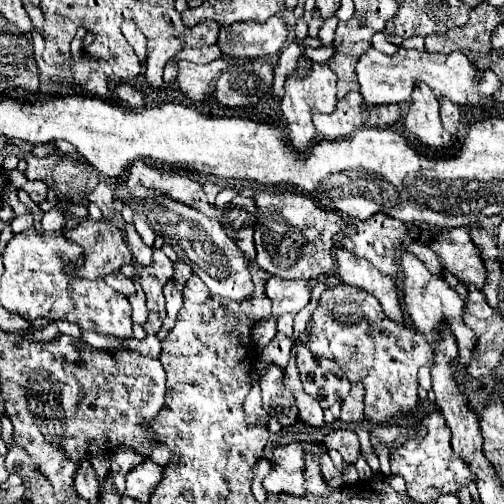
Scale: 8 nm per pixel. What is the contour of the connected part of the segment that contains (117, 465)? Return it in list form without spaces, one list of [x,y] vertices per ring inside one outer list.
[[[116,450],[112,452],[110,456],[110,476],[112,476],[112,486],[116,488],[116,492],[124,494],[124,480],[126,480],[126,474],[136,466],[140,464],[144,458],[132,450]]]

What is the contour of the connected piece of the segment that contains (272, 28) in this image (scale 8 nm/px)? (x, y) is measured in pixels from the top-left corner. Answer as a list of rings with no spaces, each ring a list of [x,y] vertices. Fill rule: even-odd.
[[[272,16],[266,22],[246,20],[220,28],[218,46],[224,58],[262,58],[278,54],[288,38],[282,18]]]

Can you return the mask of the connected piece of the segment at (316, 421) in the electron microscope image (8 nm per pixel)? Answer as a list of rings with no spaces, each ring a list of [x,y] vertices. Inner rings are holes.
[[[304,392],[296,394],[296,406],[298,406],[298,410],[300,410],[300,420],[302,420],[306,426],[322,428],[322,426],[326,424],[326,422],[324,422],[324,412],[322,412],[320,404],[318,404],[312,396],[308,396],[308,394],[304,394]]]

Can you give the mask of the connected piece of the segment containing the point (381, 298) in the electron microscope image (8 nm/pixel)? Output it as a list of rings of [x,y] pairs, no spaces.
[[[340,248],[336,252],[338,256],[338,274],[346,284],[352,284],[360,290],[366,290],[368,294],[376,296],[376,300],[382,304],[386,316],[394,320],[396,324],[404,322],[402,306],[400,306],[400,292],[396,288],[396,282],[390,276],[382,276],[368,260],[356,258],[352,252]]]

